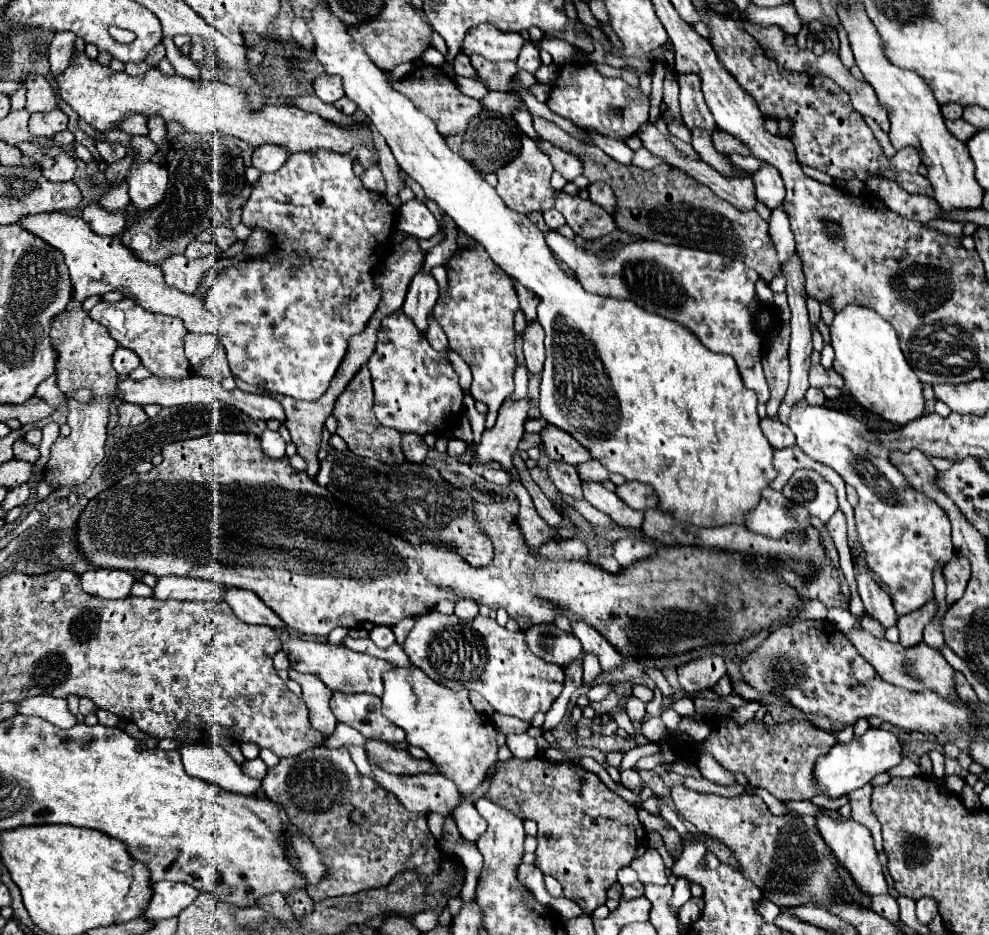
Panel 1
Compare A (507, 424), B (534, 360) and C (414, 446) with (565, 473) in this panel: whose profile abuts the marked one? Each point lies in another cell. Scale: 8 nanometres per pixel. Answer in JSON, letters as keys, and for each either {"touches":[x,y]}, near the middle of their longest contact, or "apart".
{"A":"apart","B":"apart","C":"apart"}

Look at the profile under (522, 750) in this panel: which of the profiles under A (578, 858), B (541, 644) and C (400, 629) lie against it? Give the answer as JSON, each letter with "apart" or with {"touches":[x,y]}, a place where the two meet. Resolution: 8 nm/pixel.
{"A":{"touches":[524,759]},"B":"apart","C":"apart"}

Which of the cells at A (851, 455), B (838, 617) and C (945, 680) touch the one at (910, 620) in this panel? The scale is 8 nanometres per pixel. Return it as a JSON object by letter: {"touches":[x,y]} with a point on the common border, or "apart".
{"A":{"touches":[916,609]},"B":"apart","C":{"touches":[910,645]}}

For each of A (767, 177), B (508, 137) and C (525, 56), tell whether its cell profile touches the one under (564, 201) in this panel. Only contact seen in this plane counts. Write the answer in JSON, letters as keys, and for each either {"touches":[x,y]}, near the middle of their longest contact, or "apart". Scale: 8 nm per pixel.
{"A":"apart","B":"apart","C":"apart"}

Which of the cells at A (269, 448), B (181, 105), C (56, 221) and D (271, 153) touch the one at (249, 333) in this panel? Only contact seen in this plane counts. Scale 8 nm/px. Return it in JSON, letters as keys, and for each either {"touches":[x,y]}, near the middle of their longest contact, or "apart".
{"A":"apart","B":{"touches":[320,148]},"C":{"touches":[220,317]},"D":{"touches":[276,169]}}

